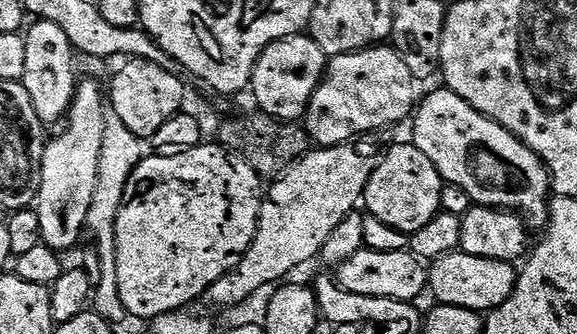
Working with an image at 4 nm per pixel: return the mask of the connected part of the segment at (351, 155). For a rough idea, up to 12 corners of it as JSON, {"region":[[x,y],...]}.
{"region":[[370,140],[312,148],[266,190],[215,309],[318,258],[379,165]]}

